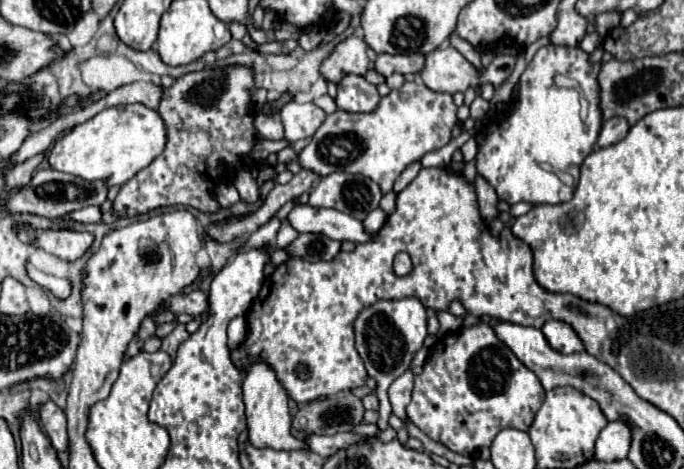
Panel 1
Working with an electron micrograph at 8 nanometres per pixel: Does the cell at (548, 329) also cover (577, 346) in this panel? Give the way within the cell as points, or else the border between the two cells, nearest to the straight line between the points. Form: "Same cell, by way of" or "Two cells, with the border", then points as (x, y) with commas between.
Same cell, by way of (563, 336)

